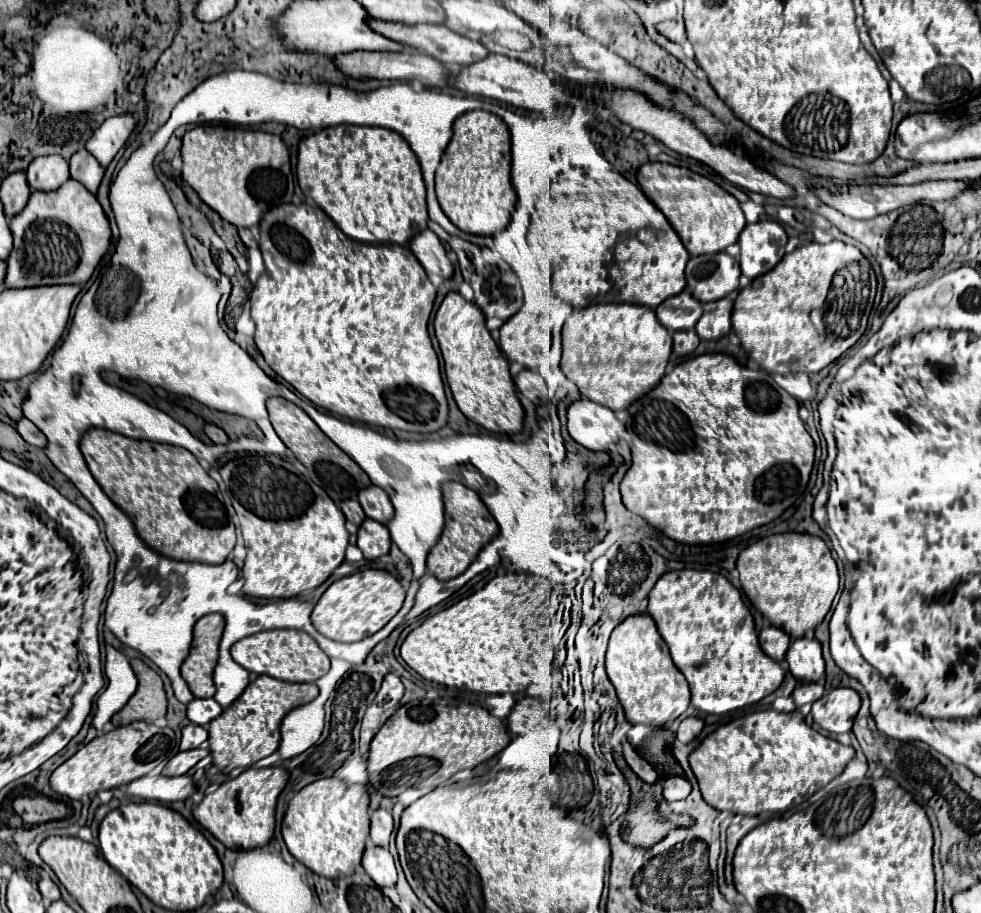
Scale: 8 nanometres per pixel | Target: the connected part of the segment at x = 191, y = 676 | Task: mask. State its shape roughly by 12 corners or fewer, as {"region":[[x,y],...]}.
{"region":[[223,615],[193,627],[181,675],[195,697],[213,697]]}

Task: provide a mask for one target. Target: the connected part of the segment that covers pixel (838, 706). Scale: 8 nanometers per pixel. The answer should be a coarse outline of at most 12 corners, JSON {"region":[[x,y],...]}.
{"region":[[837,687],[813,703],[813,721],[849,733],[859,695]]}

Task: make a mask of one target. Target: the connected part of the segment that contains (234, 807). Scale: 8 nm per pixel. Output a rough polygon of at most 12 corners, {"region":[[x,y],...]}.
{"region":[[283,767],[245,769],[193,807],[227,849],[273,837]]}

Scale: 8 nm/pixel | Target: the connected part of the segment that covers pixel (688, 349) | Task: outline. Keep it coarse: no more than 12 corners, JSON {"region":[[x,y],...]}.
{"region":[[695,329],[673,333],[673,353],[683,357],[697,349]]}

